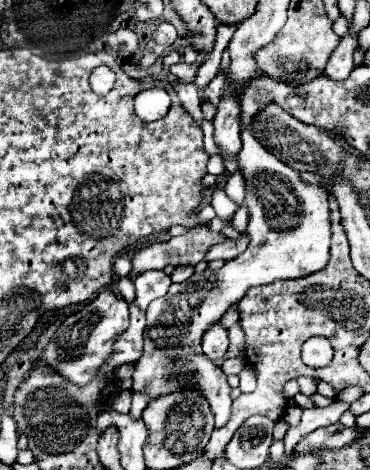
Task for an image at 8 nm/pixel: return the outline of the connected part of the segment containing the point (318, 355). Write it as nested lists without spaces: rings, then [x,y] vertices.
[[[312,337],[302,345],[302,361],[308,367],[314,367],[314,369],[326,367],[330,365],[332,357],[334,357],[334,349],[330,341],[324,337]]]

